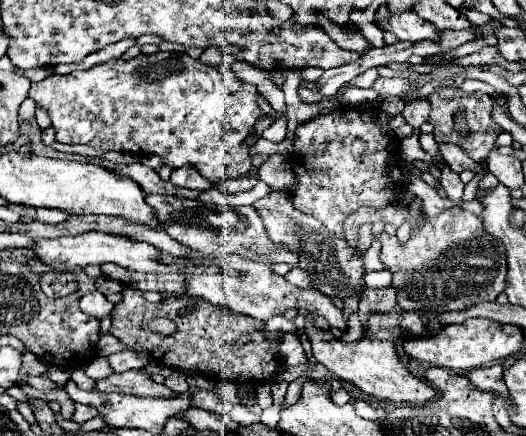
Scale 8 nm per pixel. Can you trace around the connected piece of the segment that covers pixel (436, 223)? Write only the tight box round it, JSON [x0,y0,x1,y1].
[377,207,507,311]

